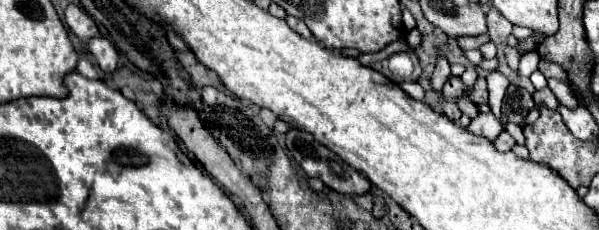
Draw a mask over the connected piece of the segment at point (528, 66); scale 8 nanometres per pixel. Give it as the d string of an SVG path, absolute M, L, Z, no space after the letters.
M530 51L530 53L522 55L522 59L520 59L520 71L518 73L528 77L530 73L534 73L538 69L538 61L540 61L540 55L536 51Z

